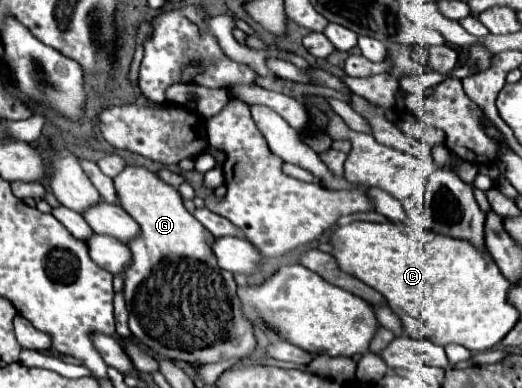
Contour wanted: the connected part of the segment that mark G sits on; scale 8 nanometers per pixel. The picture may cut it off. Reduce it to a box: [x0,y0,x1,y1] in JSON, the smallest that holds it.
[114,165,256,363]

